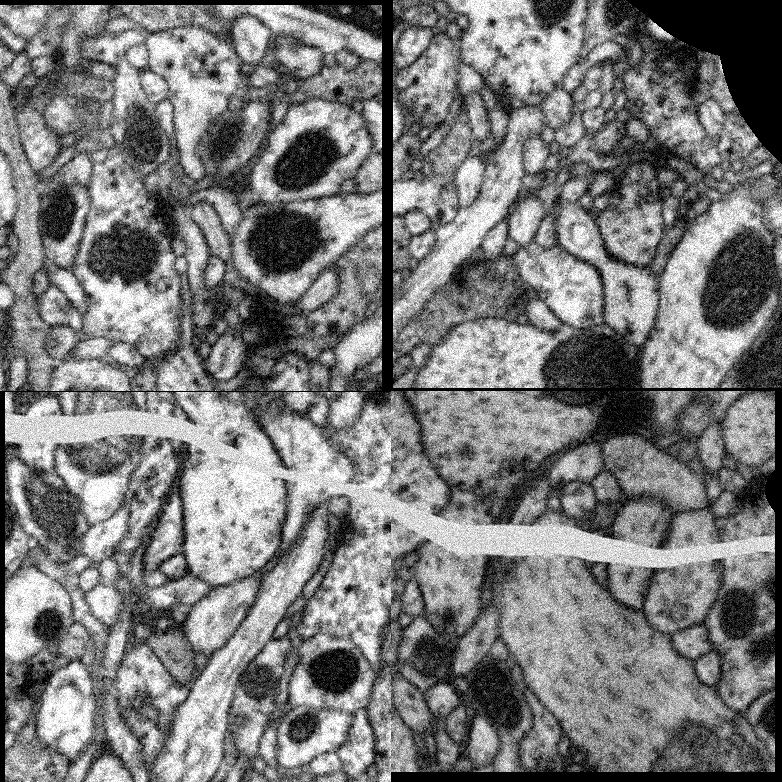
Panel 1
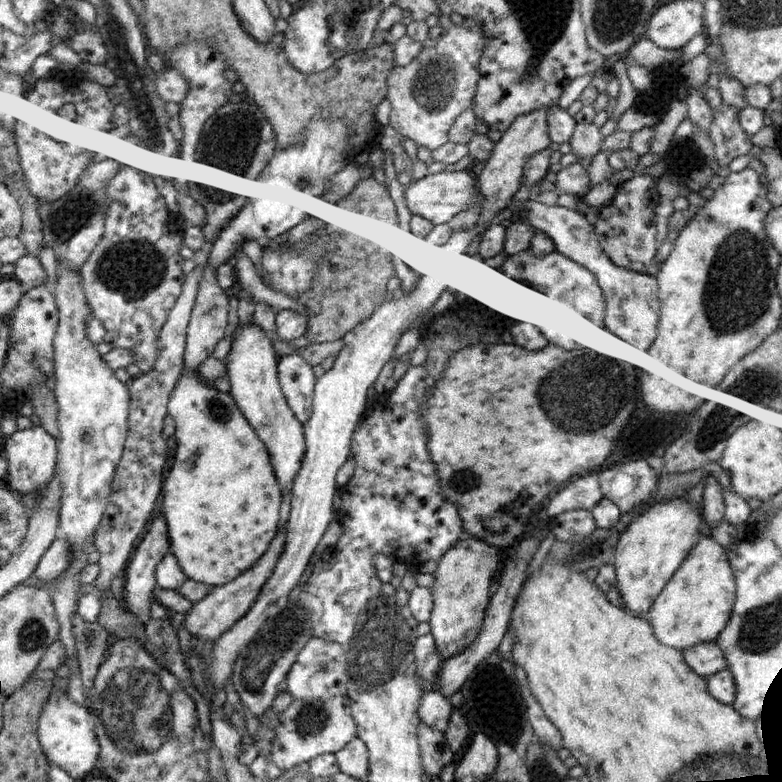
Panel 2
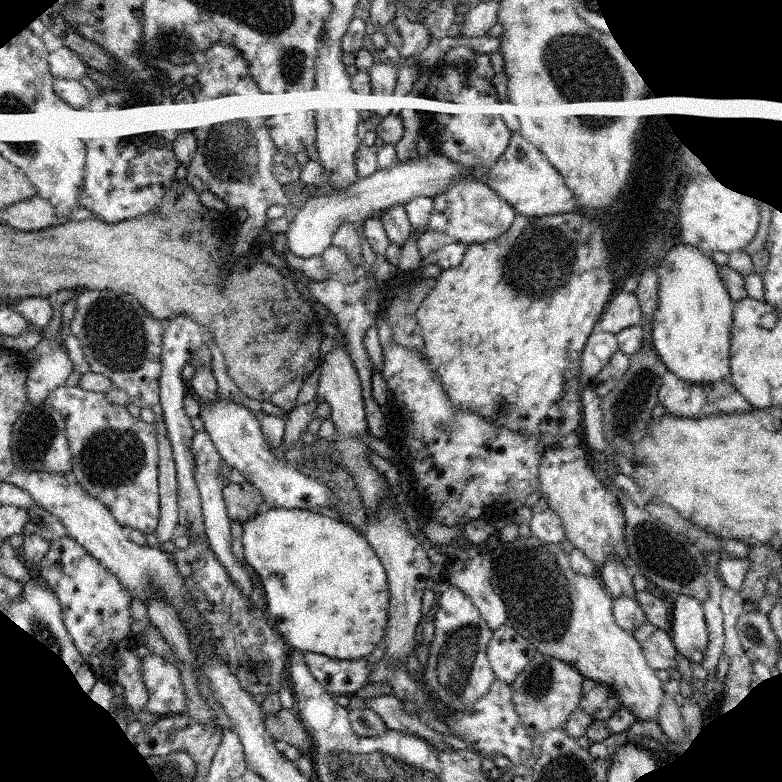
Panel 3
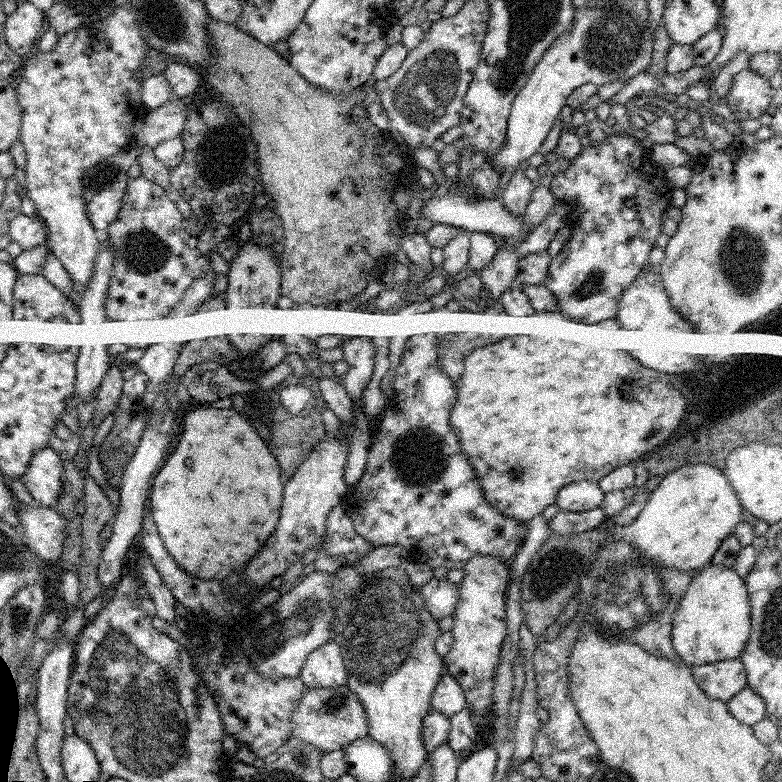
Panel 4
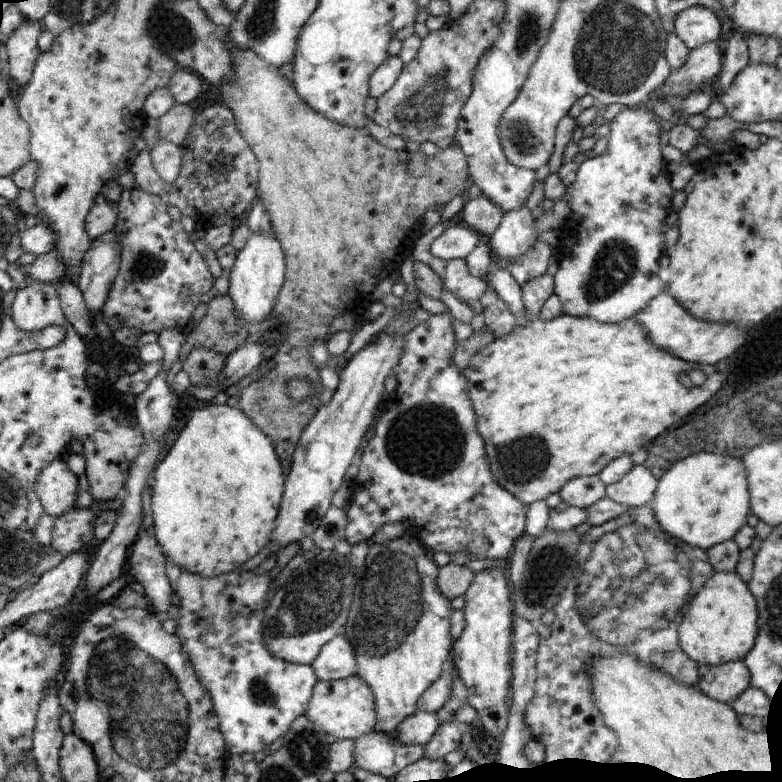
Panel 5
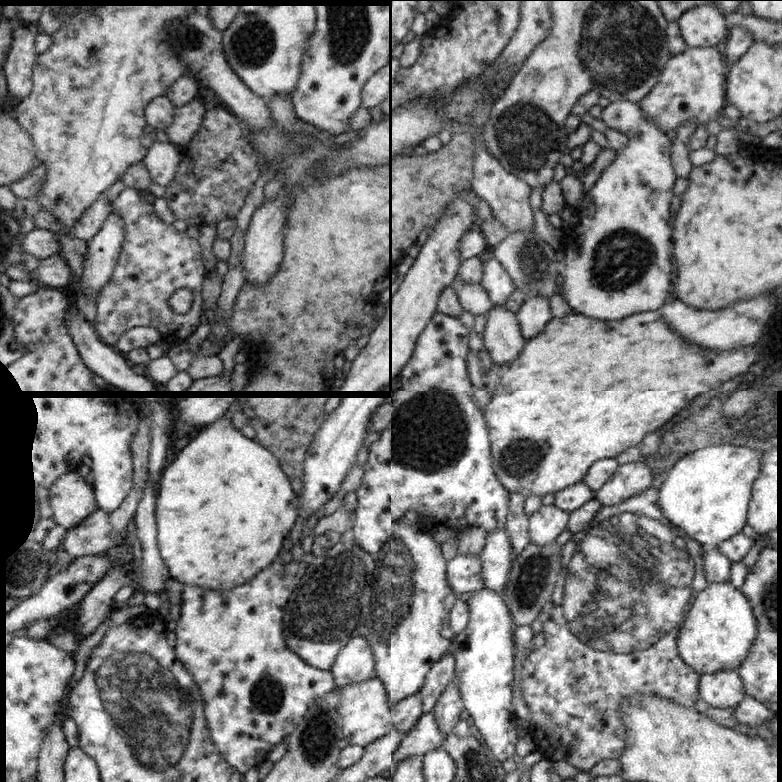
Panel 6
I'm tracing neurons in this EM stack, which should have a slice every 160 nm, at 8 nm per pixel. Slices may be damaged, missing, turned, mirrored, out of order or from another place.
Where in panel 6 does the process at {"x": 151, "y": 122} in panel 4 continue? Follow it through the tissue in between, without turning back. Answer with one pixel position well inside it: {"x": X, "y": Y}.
{"x": 188, "y": 119}

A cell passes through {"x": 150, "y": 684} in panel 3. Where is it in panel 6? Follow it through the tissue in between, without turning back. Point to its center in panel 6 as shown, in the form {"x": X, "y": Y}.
{"x": 73, "y": 499}

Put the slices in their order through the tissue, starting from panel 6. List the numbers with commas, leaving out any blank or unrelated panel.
6, 5, 4, 3, 2, 1

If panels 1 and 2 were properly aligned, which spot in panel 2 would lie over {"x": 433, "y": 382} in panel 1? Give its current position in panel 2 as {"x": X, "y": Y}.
{"x": 427, "y": 403}

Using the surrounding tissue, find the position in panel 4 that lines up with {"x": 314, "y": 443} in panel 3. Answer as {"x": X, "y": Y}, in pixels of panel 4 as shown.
{"x": 306, "y": 383}

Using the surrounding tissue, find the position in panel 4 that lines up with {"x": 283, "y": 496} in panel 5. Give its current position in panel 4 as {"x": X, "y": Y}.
{"x": 283, "y": 506}

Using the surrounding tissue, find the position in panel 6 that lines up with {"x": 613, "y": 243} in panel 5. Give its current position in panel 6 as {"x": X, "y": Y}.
{"x": 614, "y": 243}

